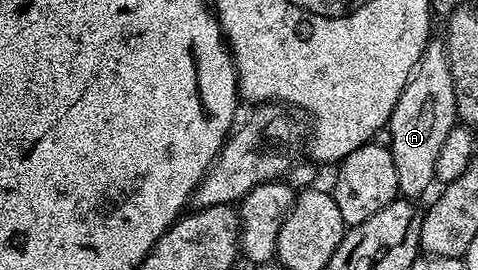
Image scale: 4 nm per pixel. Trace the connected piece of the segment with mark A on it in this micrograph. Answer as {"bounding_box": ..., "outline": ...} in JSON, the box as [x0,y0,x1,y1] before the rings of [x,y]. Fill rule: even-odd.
{"bounding_box":[388,38,457,200],"outline":[[[434,38],[425,46],[388,123],[388,145],[395,161],[399,193],[405,199],[416,200],[435,181],[436,159],[445,137],[457,123],[457,113],[446,45],[441,39]]]}

